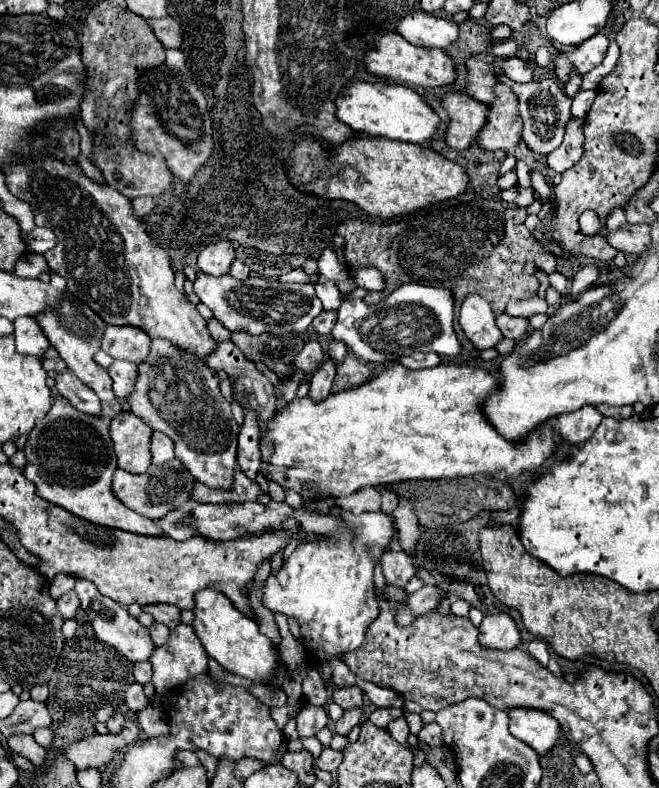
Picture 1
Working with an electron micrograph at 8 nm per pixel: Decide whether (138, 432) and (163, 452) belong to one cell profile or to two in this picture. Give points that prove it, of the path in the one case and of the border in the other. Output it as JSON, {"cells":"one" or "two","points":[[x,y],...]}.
{"cells":"two","points":[[152,431],[150,443],[152,465]]}

